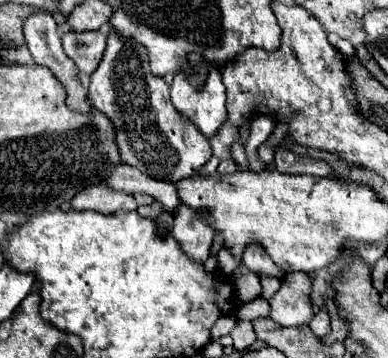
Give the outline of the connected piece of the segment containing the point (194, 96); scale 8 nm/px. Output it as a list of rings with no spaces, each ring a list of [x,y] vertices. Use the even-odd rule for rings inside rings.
[[[216,67],[202,91],[190,83],[186,73],[178,73],[170,87],[170,99],[176,111],[186,115],[206,139],[212,139],[226,121],[226,89]]]

